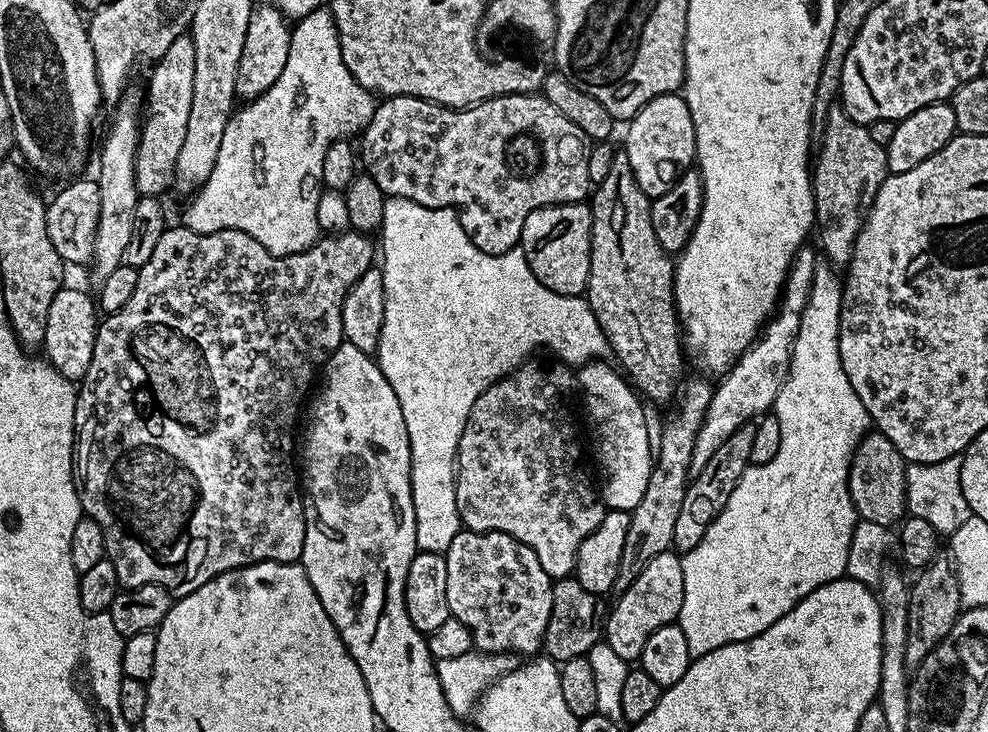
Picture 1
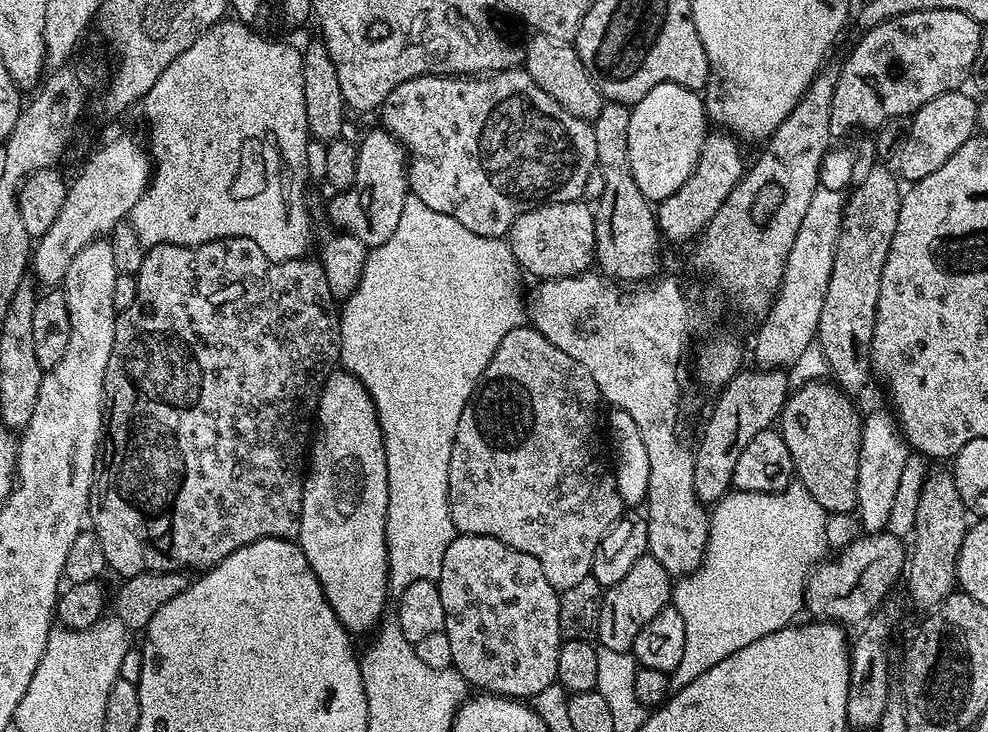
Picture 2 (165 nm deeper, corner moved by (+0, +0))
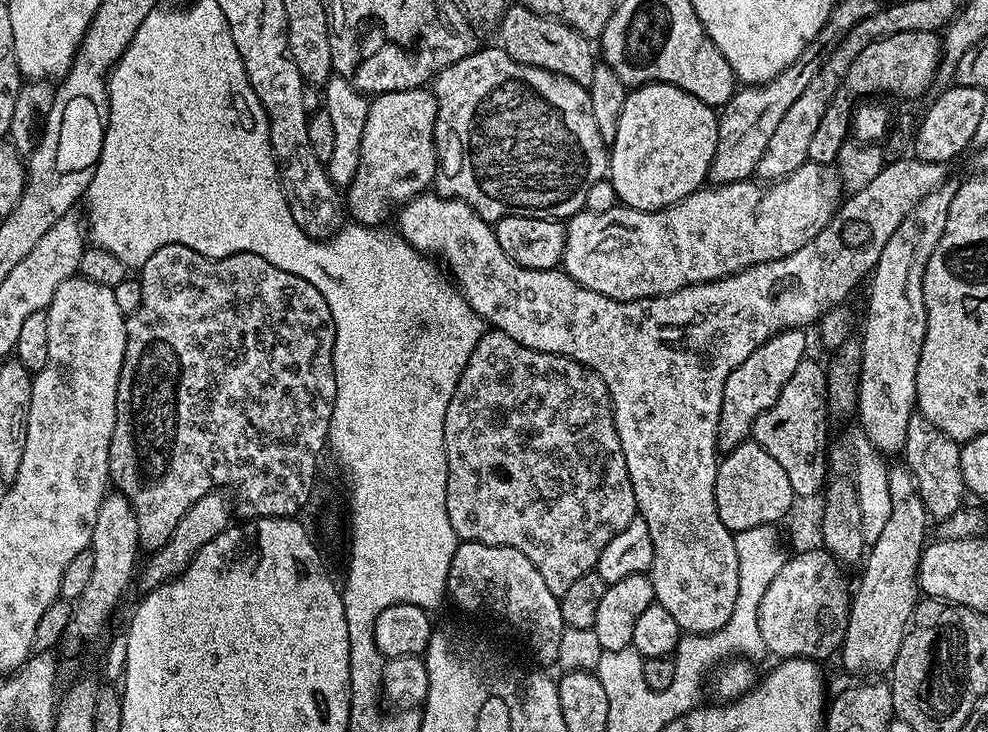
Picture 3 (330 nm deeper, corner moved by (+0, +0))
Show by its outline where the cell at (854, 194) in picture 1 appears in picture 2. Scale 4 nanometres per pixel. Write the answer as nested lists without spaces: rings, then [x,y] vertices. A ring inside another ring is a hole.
[[[873,166],[870,174],[866,174],[866,178],[859,181],[848,196],[848,205],[844,207],[842,226],[834,250],[834,266],[830,270],[830,282],[826,286],[826,298],[822,298],[822,318],[818,318],[816,331],[816,340],[826,354],[831,379],[843,392],[849,394],[862,391],[864,383],[872,372],[872,335],[876,321],[882,266],[886,262],[886,254],[890,250],[890,242],[898,226],[902,188],[899,188],[901,185],[893,173],[892,177],[886,169],[880,167],[884,166]]]

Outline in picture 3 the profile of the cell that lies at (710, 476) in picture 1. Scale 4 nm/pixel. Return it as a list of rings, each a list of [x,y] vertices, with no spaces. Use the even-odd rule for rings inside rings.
[[[787,328],[776,332],[769,340],[762,342],[742,366],[738,366],[726,378],[724,397],[722,398],[722,414],[718,414],[718,438],[717,449],[721,453],[734,450],[742,441],[749,439],[752,435],[752,424],[774,402],[778,402],[778,394],[782,394],[782,386],[786,386],[790,374],[798,367],[808,355],[808,335],[802,328]]]

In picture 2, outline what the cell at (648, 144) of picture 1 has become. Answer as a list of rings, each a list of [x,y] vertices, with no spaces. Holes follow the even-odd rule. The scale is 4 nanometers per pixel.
[[[659,84],[637,104],[631,105],[628,157],[638,182],[638,190],[646,198],[659,202],[670,198],[694,170],[706,135],[706,113],[701,93],[677,84]]]

